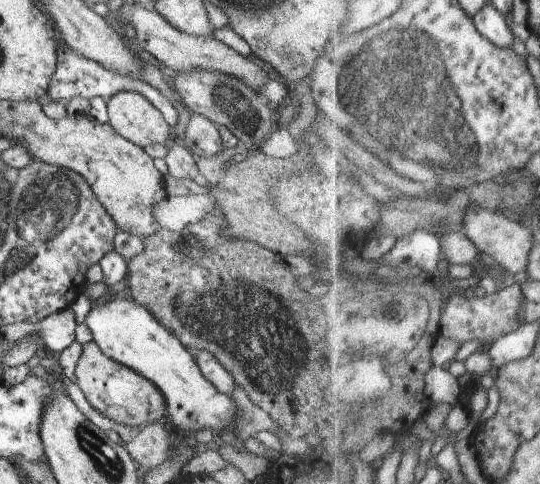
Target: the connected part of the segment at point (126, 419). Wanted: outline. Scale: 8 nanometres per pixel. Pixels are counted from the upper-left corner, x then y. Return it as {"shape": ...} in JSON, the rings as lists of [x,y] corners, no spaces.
{"shape":[[[92,340],[81,347],[82,352],[74,368],[74,378],[78,390],[90,407],[103,417],[129,426],[164,421],[167,414],[166,402],[152,382],[134,373],[134,369],[106,357]]]}

